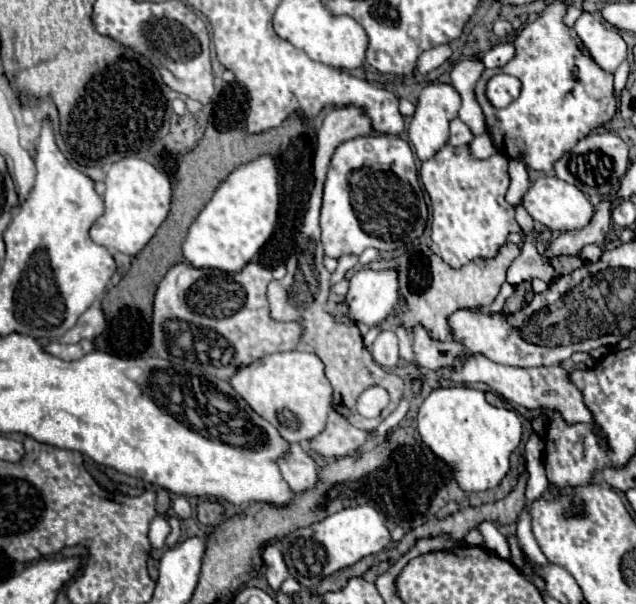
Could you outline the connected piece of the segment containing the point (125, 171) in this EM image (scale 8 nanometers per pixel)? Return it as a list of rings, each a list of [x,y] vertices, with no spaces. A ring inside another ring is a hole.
[[[122,158],[110,166],[104,184],[104,214],[90,228],[90,238],[110,252],[136,256],[148,244],[168,214],[172,196],[170,180],[146,160]]]

